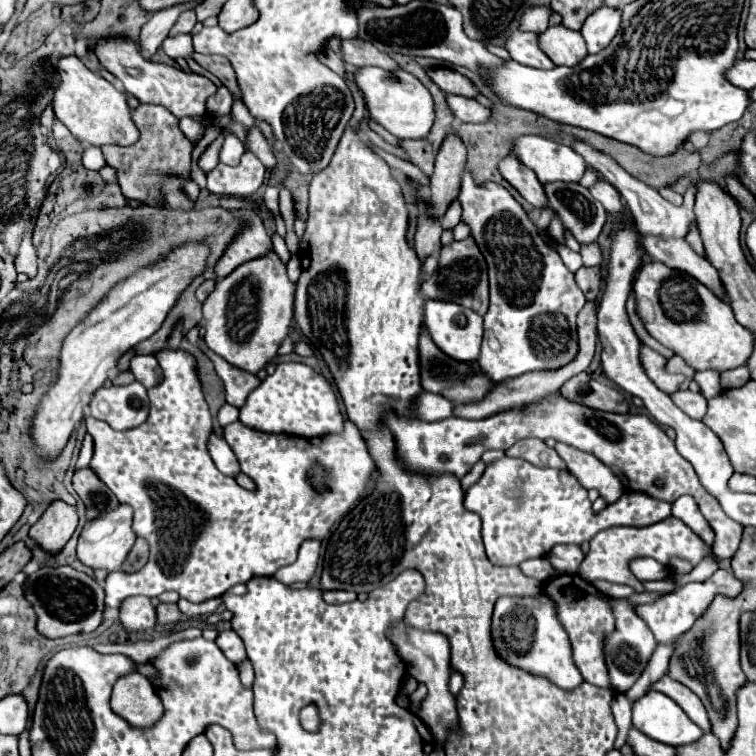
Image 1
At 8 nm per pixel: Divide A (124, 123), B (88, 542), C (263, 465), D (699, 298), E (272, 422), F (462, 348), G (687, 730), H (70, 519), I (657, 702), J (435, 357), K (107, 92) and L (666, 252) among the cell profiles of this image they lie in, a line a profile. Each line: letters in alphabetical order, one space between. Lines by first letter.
A K
B
C
D
E
F
G I
H
J
L

